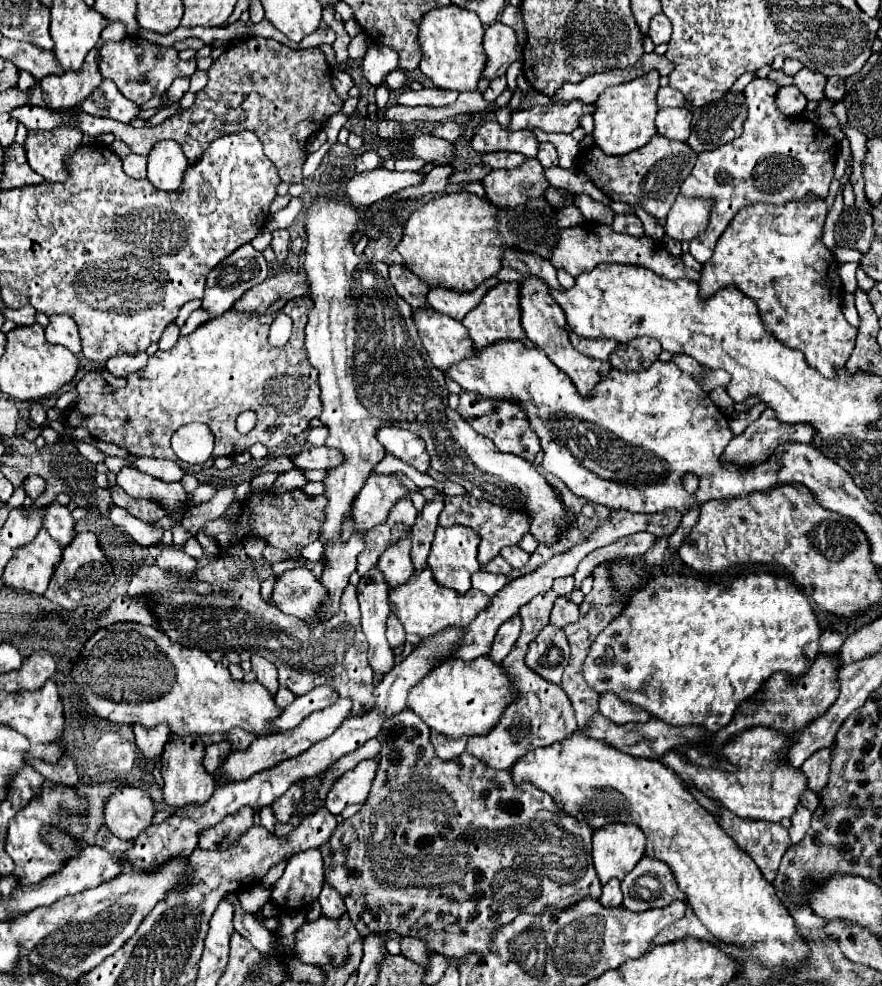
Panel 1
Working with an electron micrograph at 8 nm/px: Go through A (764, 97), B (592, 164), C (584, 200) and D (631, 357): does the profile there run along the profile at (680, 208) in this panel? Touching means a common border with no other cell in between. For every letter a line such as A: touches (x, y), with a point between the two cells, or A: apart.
A: touches (710, 211)
B: touches (672, 205)
C: apart
D: apart

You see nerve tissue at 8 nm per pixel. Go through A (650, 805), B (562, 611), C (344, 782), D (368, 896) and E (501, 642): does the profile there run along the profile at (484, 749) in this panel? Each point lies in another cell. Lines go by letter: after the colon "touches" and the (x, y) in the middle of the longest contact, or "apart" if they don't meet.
A: touches (542, 746)
B: touches (551, 609)
C: apart
D: touches (484, 762)
E: touches (518, 637)

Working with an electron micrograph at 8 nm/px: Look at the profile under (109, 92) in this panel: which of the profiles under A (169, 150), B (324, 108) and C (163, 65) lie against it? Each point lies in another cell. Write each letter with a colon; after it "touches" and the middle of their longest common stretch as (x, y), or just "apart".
A: apart
B: touches (104, 117)
C: touches (121, 92)

